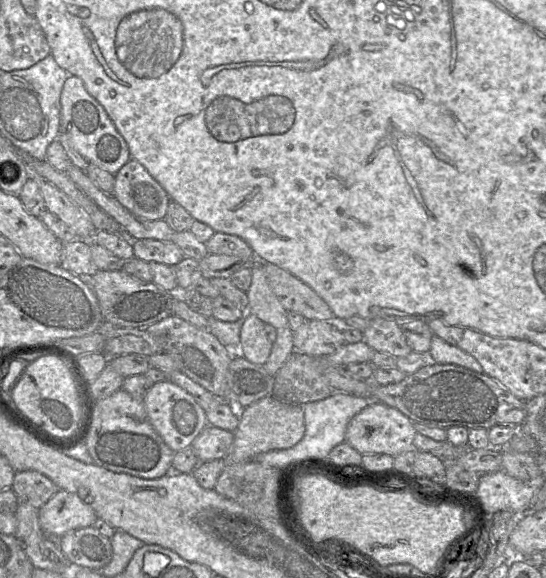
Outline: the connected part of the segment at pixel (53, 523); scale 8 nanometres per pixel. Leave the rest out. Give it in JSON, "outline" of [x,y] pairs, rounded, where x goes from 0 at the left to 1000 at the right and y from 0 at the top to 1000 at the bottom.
{"outline":[[[106,848],[70,882],[71,907],[82,924],[104,929],[119,922],[168,910],[179,898],[168,875],[139,853]]]}

